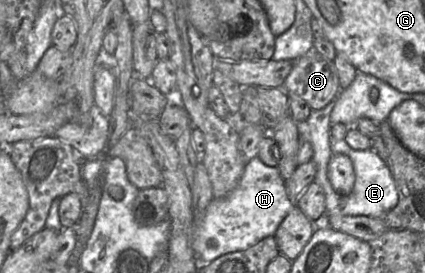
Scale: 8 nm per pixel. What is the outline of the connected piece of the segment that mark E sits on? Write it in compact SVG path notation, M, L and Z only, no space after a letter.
M330 135L330 147L332 154L347 155L353 163L355 172L354 187L348 195L336 193L328 179L326 190L330 207L333 205L340 215L381 218L398 204L398 191L390 170L372 148L368 150L354 150L347 144L345 139L337 140L332 135Z

